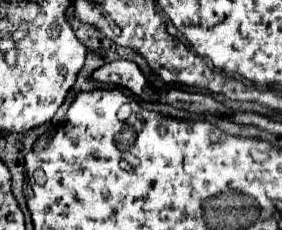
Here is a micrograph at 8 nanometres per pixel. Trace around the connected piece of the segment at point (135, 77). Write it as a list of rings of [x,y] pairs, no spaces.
[[[121,59],[121,61],[113,61],[113,63],[105,63],[103,67],[99,67],[93,77],[97,81],[103,81],[103,83],[113,83],[113,85],[121,85],[125,89],[129,89],[131,93],[135,93],[137,97],[141,99],[147,99],[145,93],[147,93],[147,79],[143,75],[143,71],[139,69],[137,63],[133,61],[127,61],[127,59]]]

